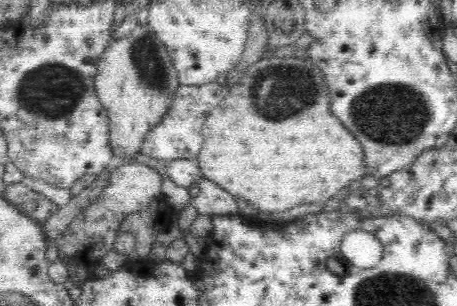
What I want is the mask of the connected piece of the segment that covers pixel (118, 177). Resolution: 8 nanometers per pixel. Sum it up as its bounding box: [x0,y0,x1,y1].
[54,162,165,277]

